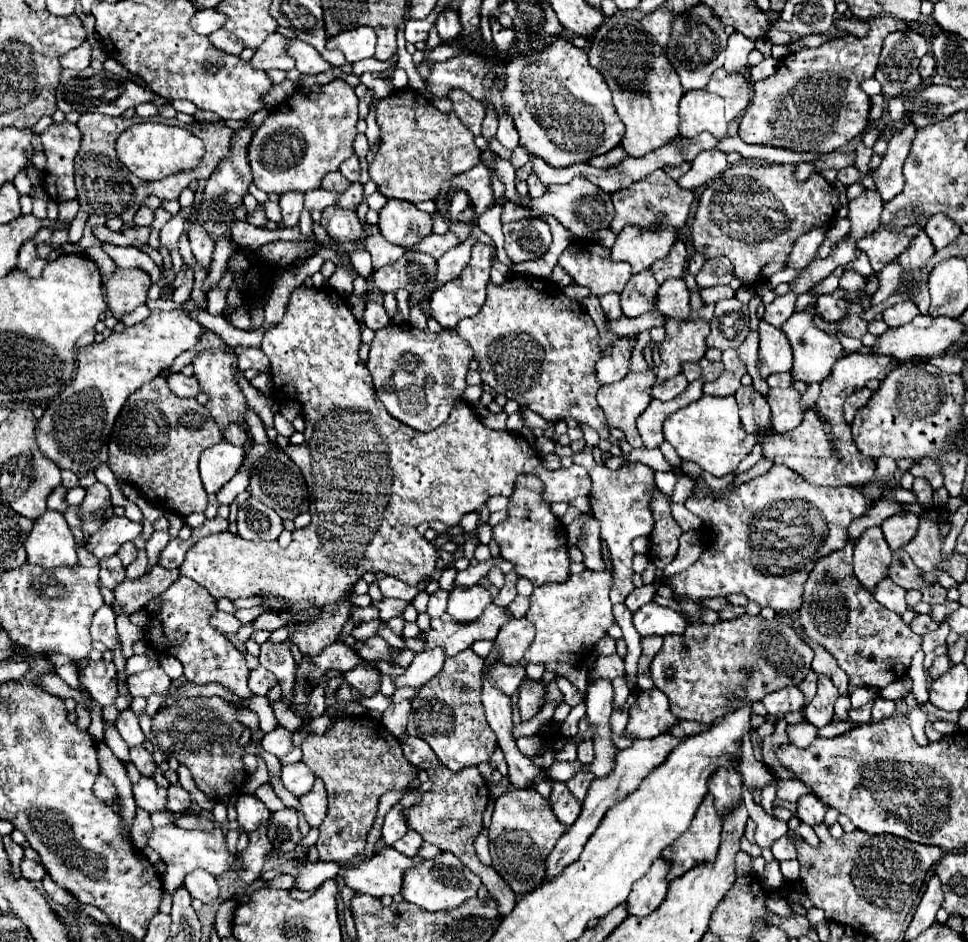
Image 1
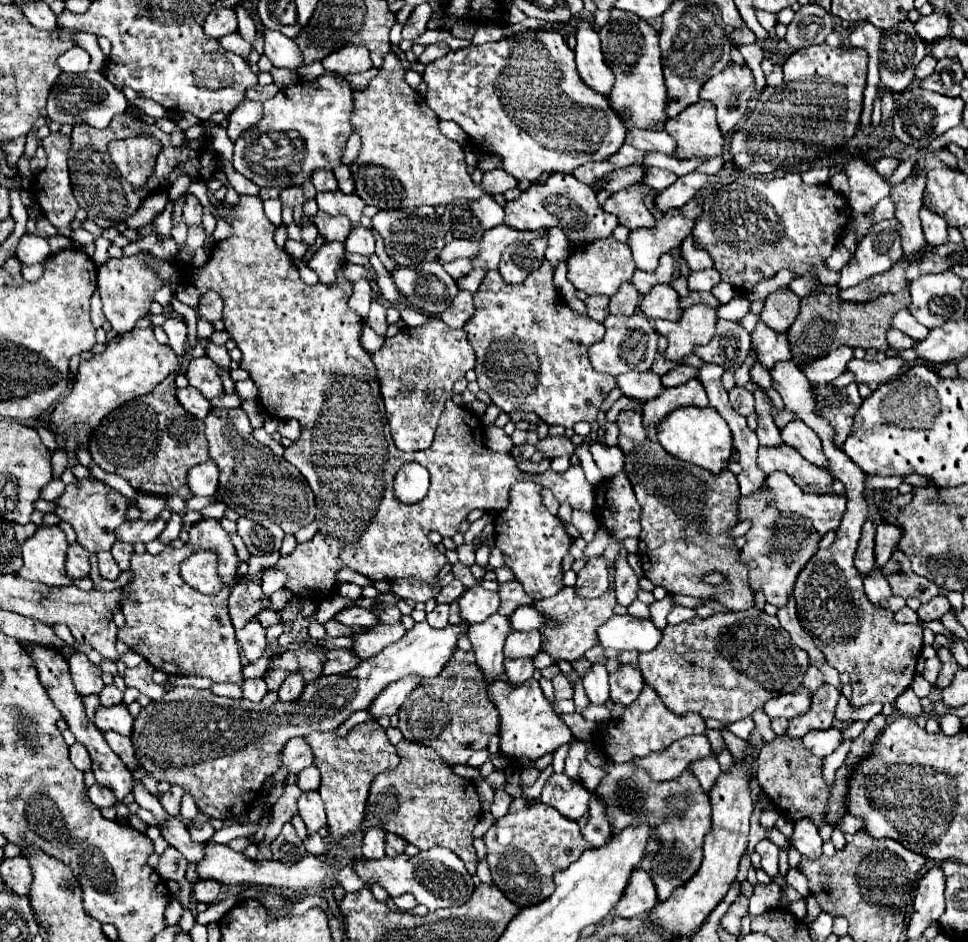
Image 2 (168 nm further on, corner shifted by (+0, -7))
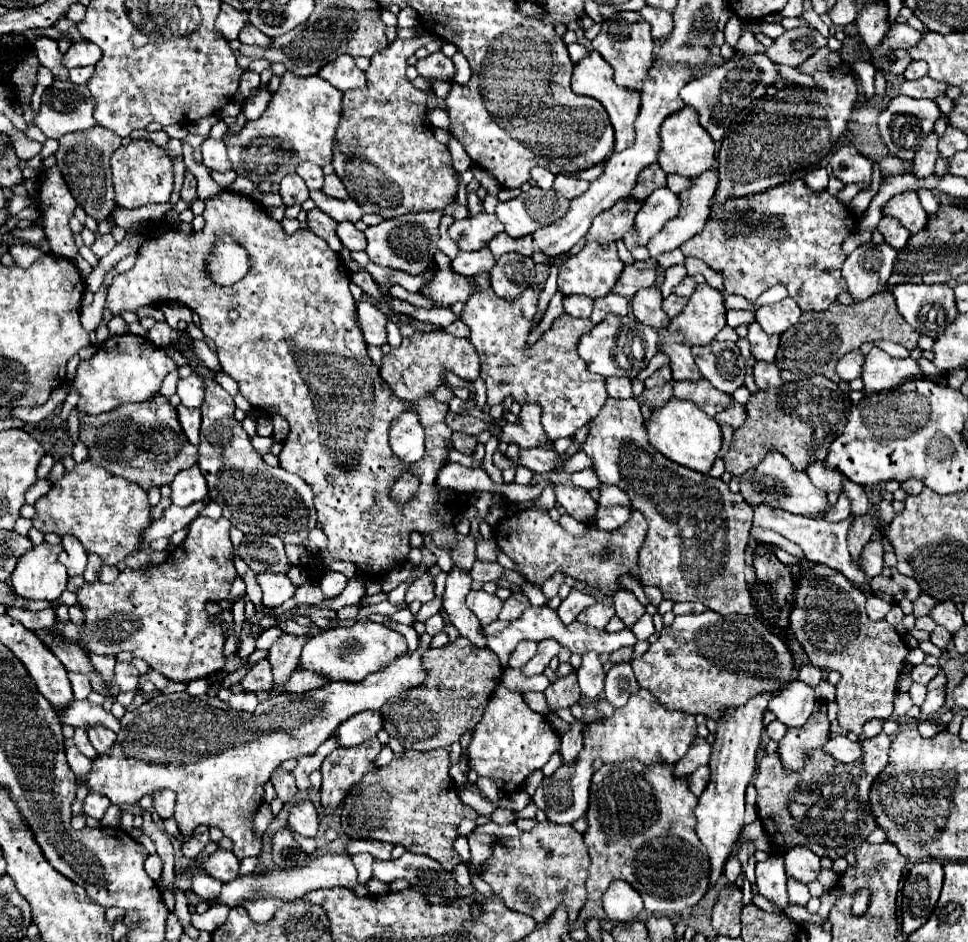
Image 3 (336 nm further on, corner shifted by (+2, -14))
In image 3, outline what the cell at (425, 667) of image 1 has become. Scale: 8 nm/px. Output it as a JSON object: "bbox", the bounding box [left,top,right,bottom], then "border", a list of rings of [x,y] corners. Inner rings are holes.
{"bbox":[334,710,384,748],"border":[[[364,710],[348,718],[348,722],[344,722],[344,726],[340,726],[340,730],[336,730],[334,736],[338,738],[340,746],[350,748],[376,736],[376,732],[382,730],[382,726],[384,726],[384,720],[378,710]]]}

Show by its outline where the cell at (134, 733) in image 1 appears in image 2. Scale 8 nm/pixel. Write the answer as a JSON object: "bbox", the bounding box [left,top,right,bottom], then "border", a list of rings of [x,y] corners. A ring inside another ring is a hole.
{"bbox":[94,703,134,737],"border":[[[120,703],[120,705],[112,705],[112,707],[100,705],[100,707],[96,709],[96,713],[94,713],[94,725],[96,725],[100,731],[112,729],[112,731],[118,731],[120,735],[130,737],[130,733],[132,733],[132,723],[134,723],[134,719],[132,719],[132,715],[128,713],[126,705],[122,705],[122,703]]]}

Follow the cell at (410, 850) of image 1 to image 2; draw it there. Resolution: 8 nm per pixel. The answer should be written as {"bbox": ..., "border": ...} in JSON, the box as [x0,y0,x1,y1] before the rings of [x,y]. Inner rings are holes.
{"bbox":[386,835,406,857],"border":[[[386,835],[386,855],[394,857],[394,855],[400,855],[404,853],[404,847],[406,847],[406,841],[398,835]]]}

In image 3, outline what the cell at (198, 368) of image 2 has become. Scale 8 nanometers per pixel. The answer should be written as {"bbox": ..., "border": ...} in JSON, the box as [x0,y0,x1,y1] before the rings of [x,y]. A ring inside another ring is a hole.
{"bbox":[178,372,204,408],"border":[[[192,372],[188,378],[178,382],[178,396],[188,408],[200,408],[204,402],[204,392],[204,376],[198,372]]]}

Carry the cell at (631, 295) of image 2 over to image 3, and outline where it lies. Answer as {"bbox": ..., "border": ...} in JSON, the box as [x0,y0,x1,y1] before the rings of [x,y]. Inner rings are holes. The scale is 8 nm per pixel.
{"bbox":[590,292,628,324],"border":[[[614,292],[600,298],[600,300],[594,300],[594,310],[592,310],[590,320],[594,324],[600,324],[606,314],[626,316],[628,314],[628,300],[624,296],[620,296],[620,294],[614,294]]]}

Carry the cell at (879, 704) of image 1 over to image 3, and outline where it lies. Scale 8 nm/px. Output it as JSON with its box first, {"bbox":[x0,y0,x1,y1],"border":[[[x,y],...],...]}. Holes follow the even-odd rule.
{"bbox":[754,732,890,860],"border":[[[880,732],[862,742],[864,754],[852,764],[840,764],[822,750],[814,750],[808,754],[804,768],[790,774],[784,770],[778,752],[764,754],[754,778],[758,790],[756,806],[776,850],[786,852],[796,844],[804,844],[814,854],[836,860],[860,846],[876,828],[868,806],[868,792],[874,778],[888,764],[888,748],[890,736]]]}

